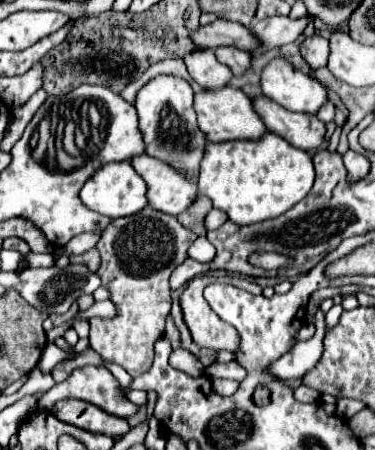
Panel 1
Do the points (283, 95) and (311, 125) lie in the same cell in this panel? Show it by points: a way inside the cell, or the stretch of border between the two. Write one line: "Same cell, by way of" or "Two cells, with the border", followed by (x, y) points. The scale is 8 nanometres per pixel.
Two cells, with the border (263, 95), (288, 111), (317, 115)

